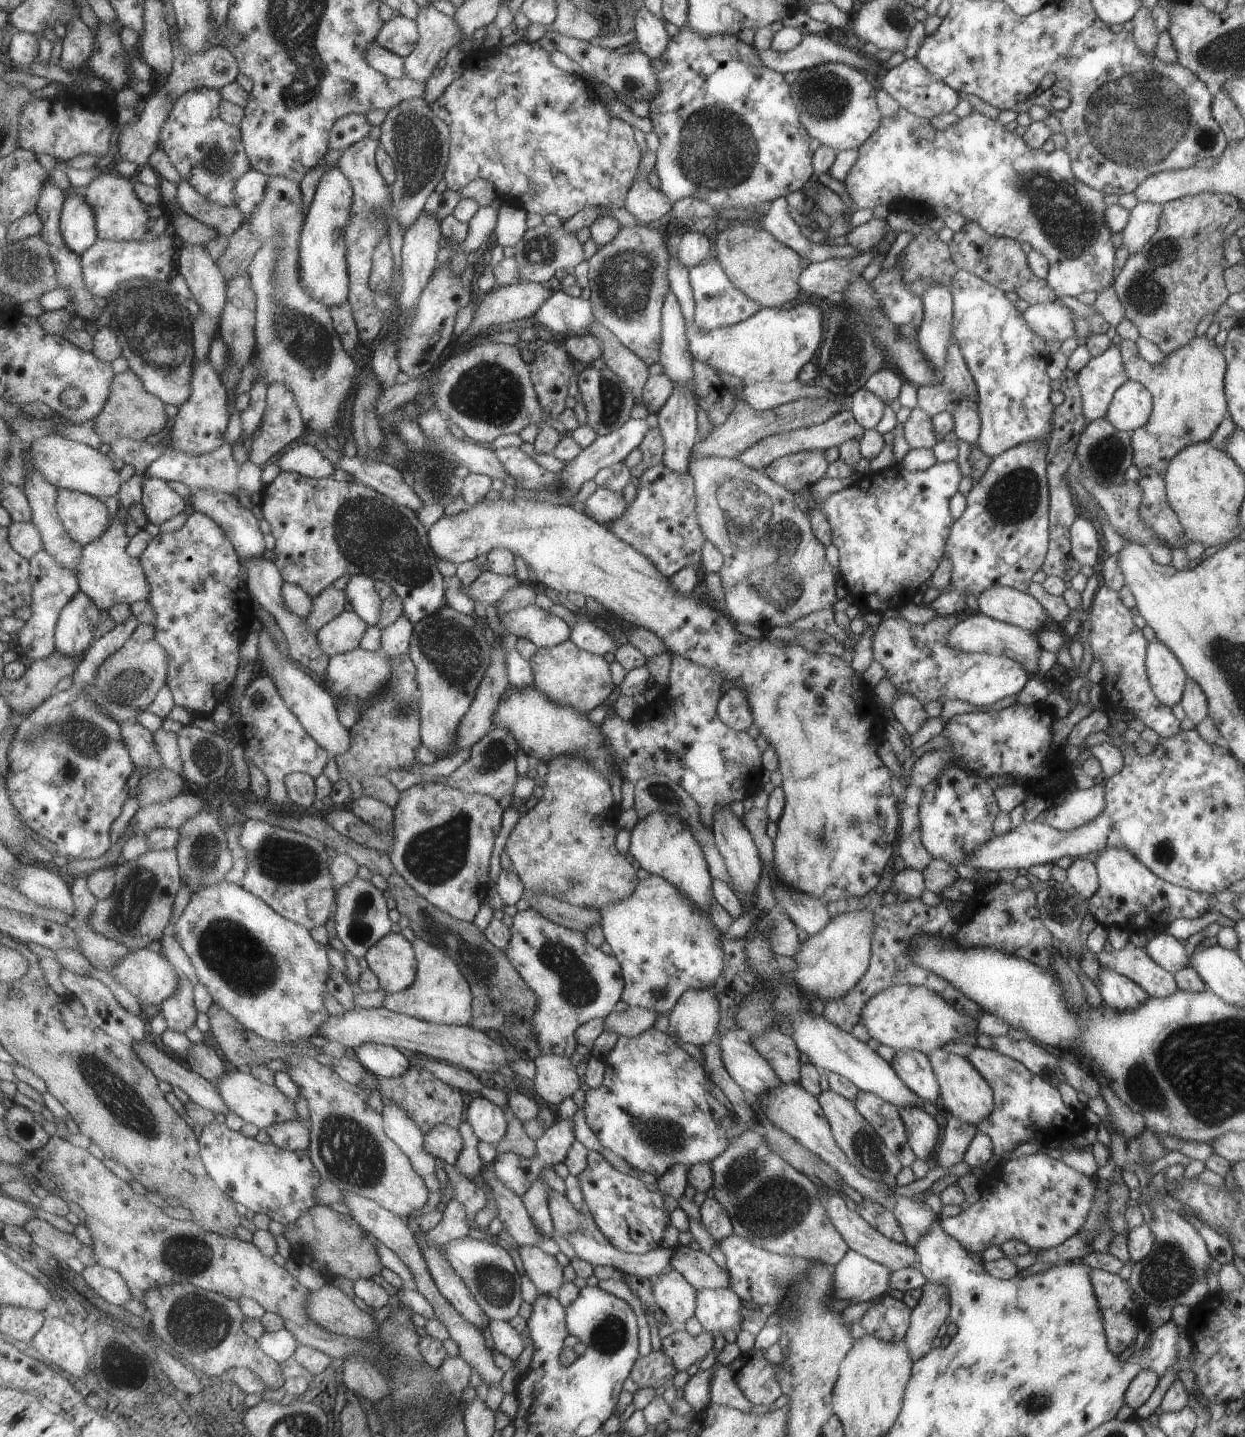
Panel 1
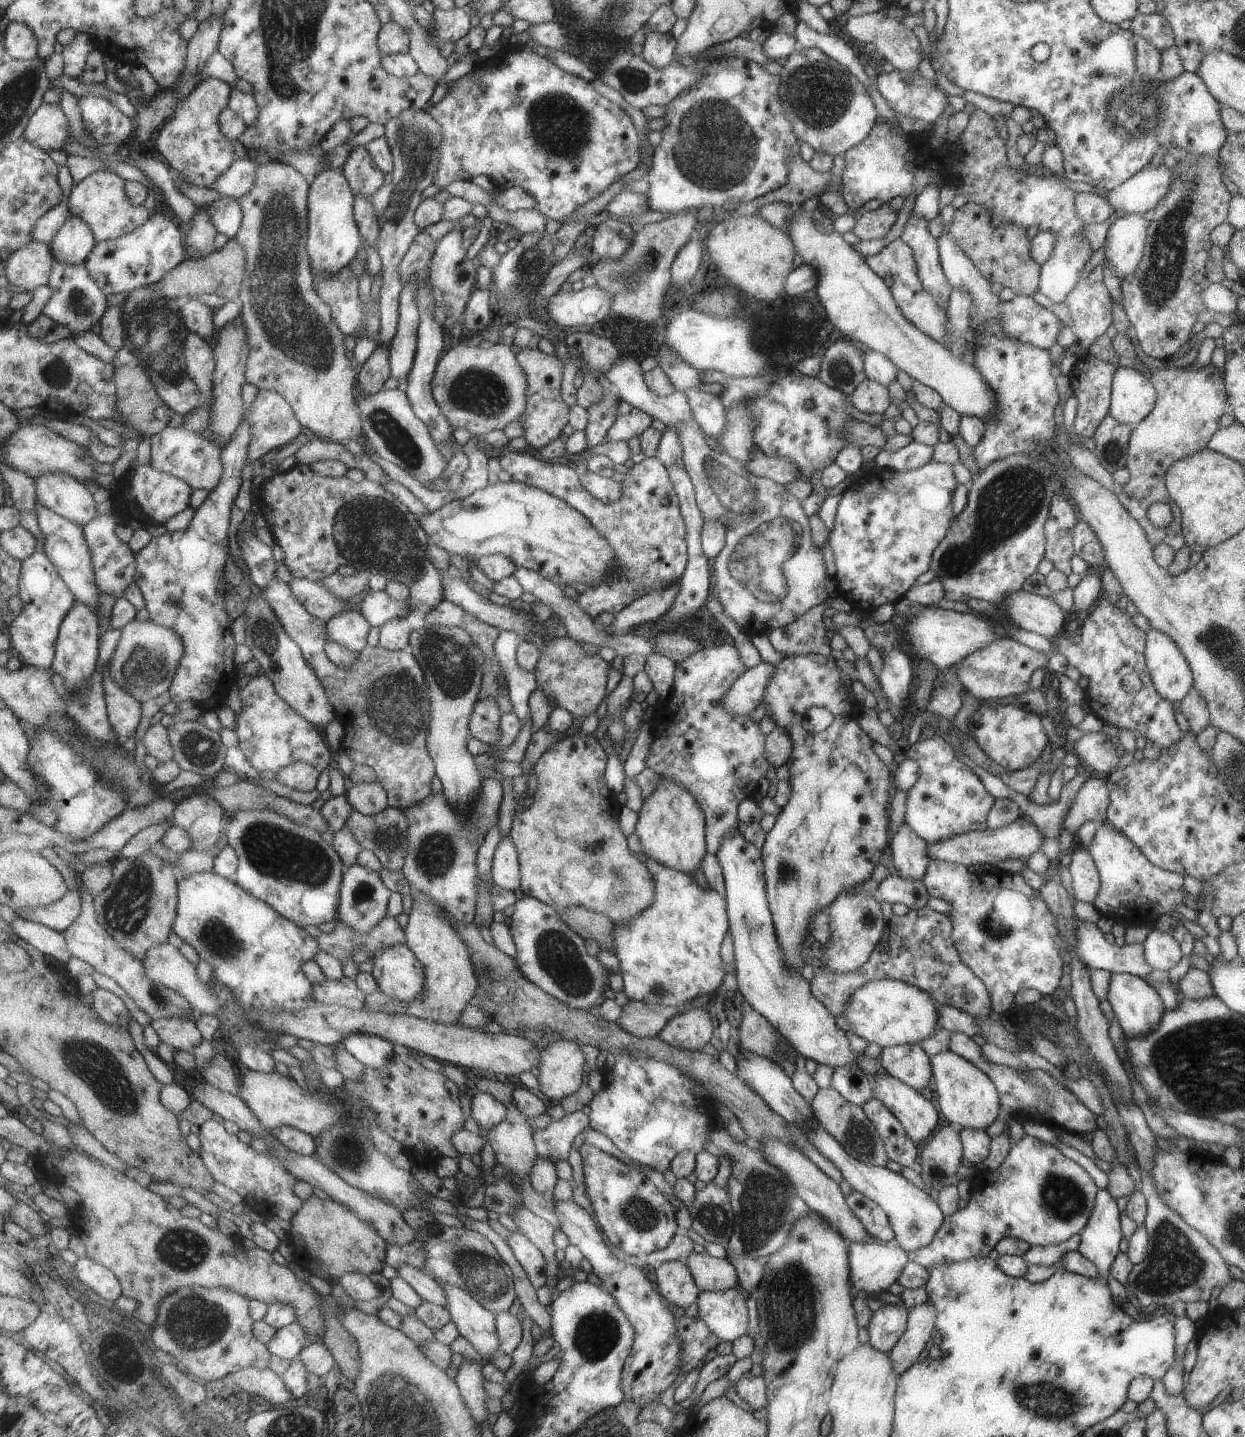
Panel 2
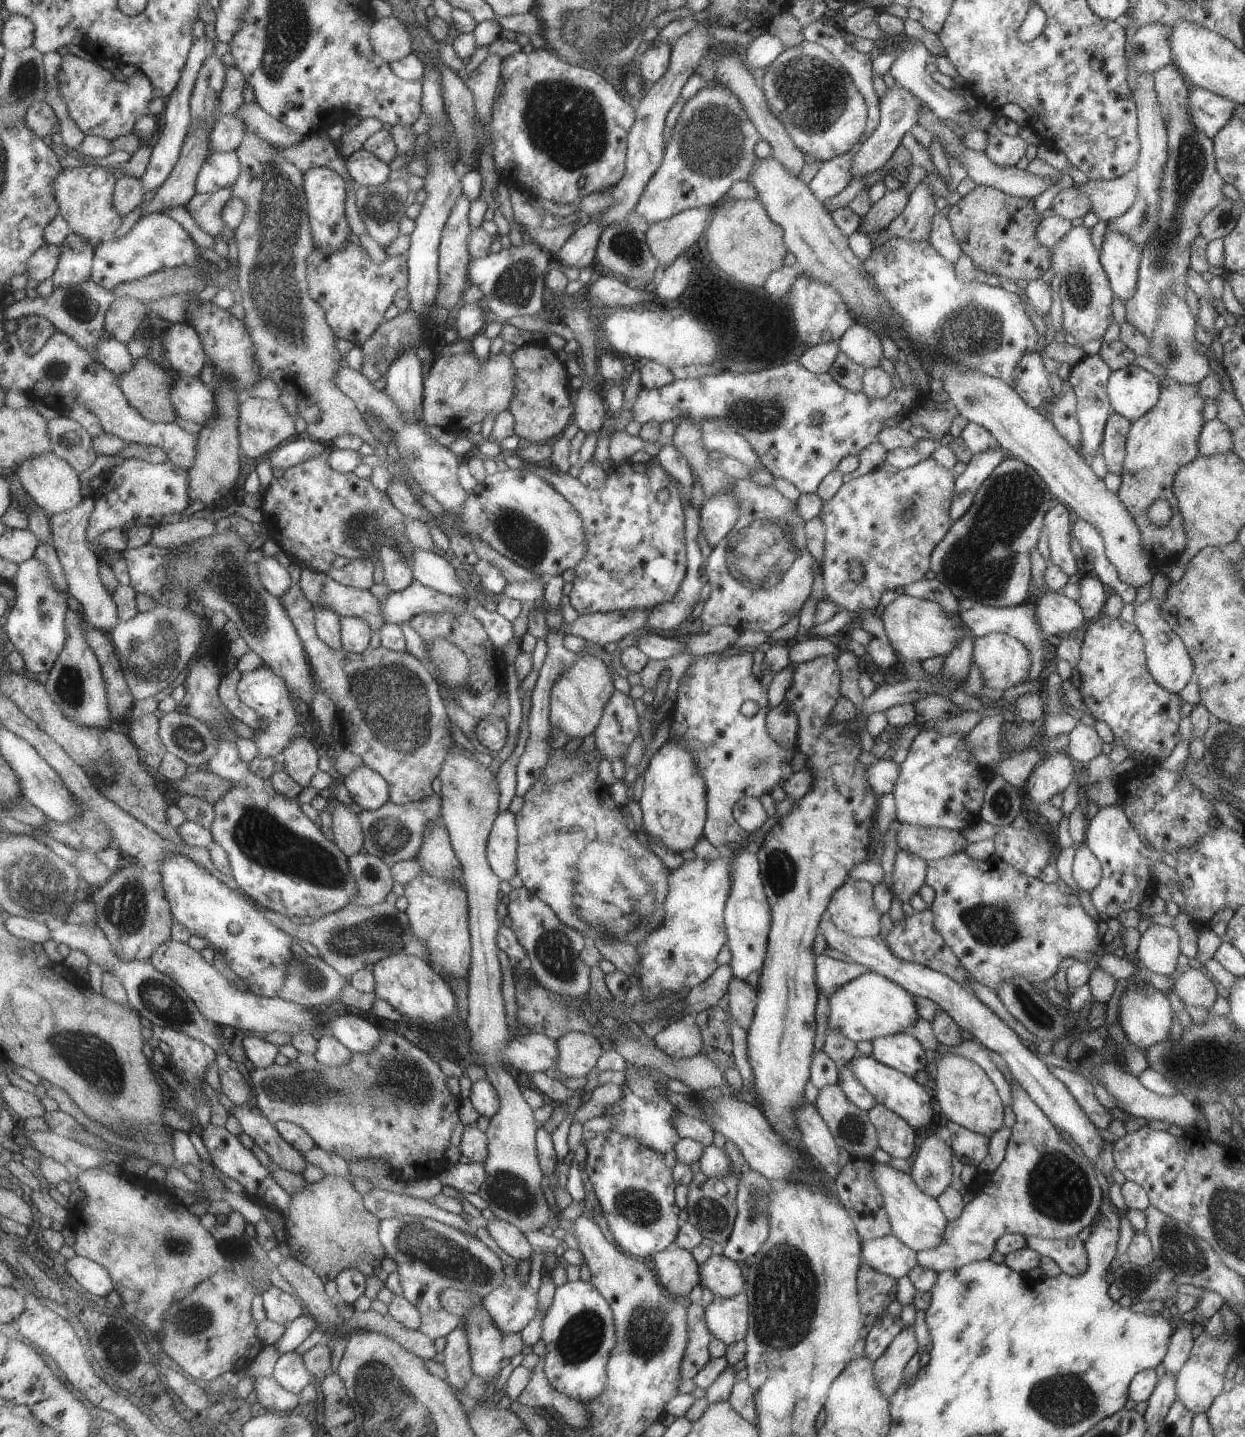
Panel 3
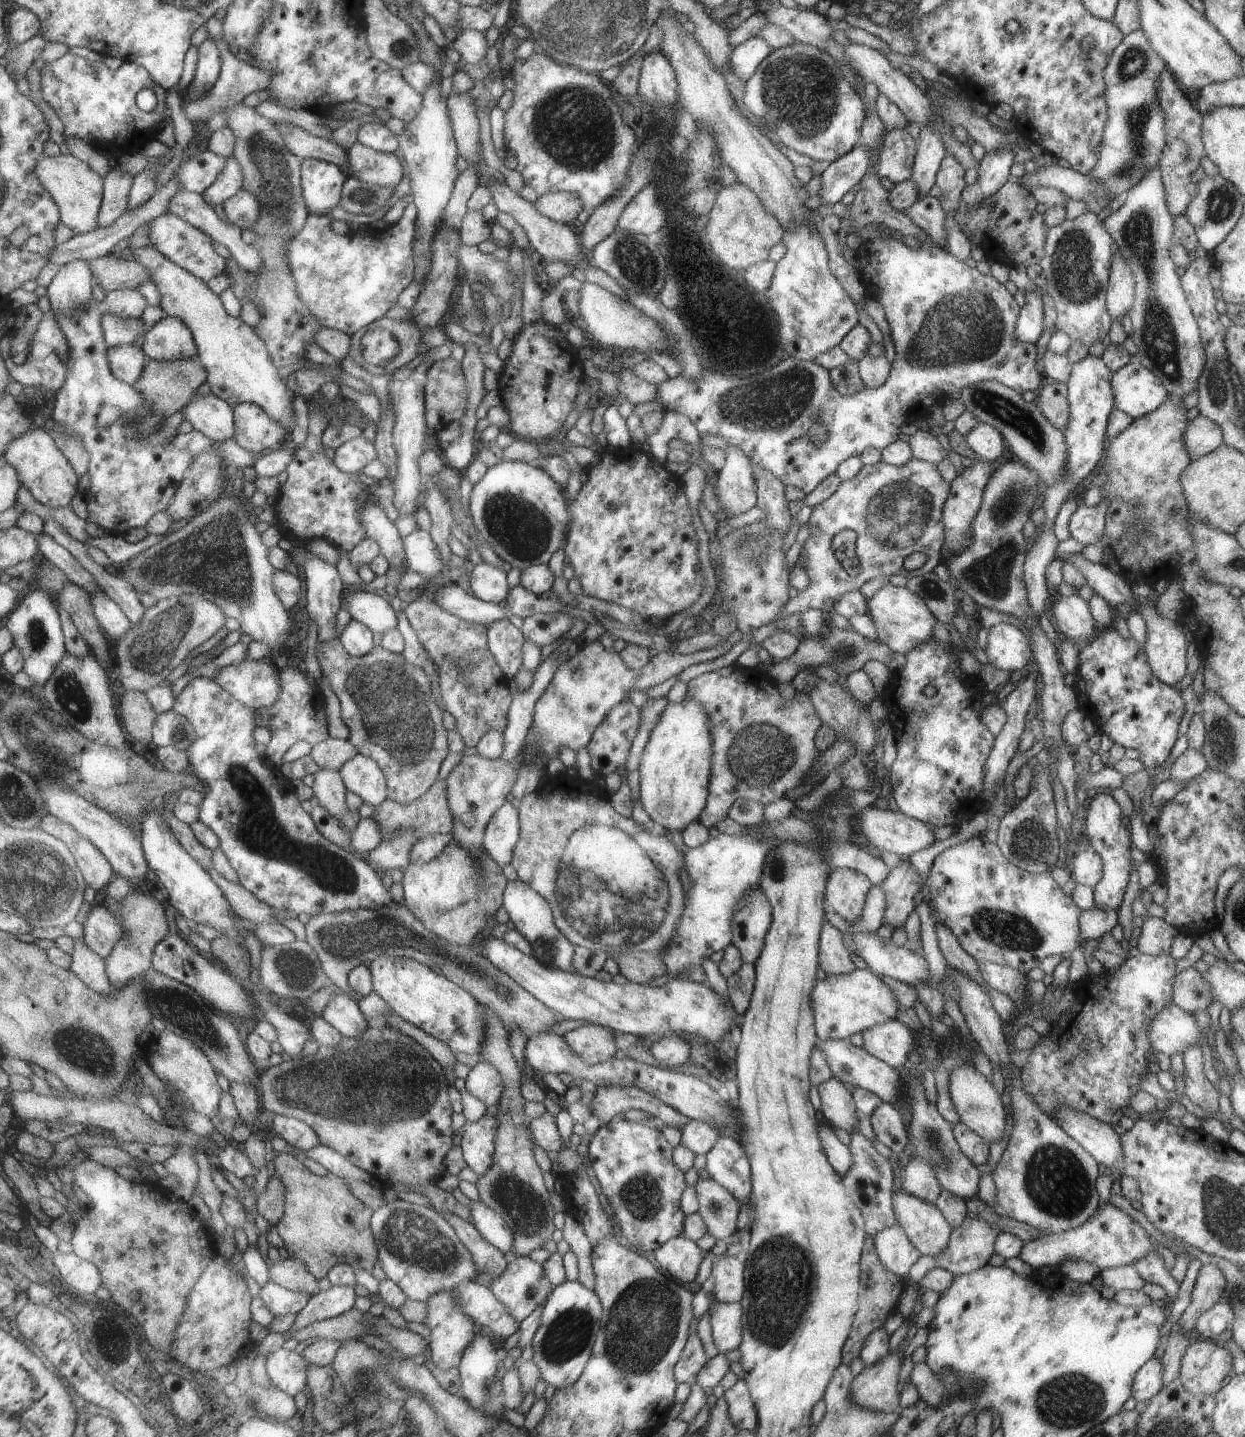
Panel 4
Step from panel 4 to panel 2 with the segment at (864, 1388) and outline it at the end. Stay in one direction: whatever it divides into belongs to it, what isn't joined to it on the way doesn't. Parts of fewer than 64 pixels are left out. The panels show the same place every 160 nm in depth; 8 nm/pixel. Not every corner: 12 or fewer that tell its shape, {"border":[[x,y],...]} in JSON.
{"border":[[929,1302],[908,1311],[905,1332],[888,1352],[898,1376],[935,1332]]}

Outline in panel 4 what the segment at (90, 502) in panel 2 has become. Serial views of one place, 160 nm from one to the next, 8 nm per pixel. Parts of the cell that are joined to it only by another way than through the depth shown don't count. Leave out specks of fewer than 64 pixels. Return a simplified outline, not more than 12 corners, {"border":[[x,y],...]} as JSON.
{"border":[[43,427],[5,448],[23,485],[45,506],[63,508],[79,476]]}

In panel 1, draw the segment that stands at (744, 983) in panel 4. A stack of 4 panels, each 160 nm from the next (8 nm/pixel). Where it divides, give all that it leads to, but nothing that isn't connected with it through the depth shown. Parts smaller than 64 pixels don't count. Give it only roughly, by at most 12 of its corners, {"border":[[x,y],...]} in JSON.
{"border":[[769,1028],[752,1048],[783,1084],[798,1084],[801,1064],[793,1040]]}

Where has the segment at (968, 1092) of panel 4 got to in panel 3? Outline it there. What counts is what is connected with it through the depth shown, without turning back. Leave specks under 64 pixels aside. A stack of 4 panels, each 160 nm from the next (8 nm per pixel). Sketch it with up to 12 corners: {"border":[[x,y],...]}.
{"border":[[935,1051],[935,1098],[948,1121],[989,1138],[1003,1126],[993,1081]]}

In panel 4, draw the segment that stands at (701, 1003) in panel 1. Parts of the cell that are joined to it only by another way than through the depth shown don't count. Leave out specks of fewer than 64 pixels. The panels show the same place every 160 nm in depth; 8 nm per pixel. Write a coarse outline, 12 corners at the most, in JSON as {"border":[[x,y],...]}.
{"border":[[679,1034],[651,1044],[657,1064],[675,1068],[689,1061],[689,1046]]}

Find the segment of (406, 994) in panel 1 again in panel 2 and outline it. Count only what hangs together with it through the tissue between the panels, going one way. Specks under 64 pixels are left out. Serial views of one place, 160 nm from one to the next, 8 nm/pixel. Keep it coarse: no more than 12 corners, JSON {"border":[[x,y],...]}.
{"border":[[413,890],[406,943],[427,974],[423,997],[379,990],[375,1012],[457,1024],[481,989],[449,914]]}

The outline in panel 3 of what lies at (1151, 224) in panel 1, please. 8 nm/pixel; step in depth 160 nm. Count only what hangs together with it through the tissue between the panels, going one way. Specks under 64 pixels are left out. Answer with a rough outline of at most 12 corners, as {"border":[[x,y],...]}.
{"border":[[1106,228],[1098,261],[1112,293],[1128,301],[1140,250],[1125,233]]}

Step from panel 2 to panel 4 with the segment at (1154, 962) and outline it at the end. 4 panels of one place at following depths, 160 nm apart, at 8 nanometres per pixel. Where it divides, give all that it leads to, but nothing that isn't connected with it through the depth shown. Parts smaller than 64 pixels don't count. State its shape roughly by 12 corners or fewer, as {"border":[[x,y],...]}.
{"border":[[1146,917],[1136,931],[1137,951],[1170,954],[1179,934],[1161,918]]}

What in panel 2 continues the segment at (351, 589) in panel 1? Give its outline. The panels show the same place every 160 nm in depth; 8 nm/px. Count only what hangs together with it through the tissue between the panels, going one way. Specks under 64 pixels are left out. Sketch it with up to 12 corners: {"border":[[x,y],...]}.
{"border":[[369,587],[358,609],[372,627],[411,613],[396,601]]}

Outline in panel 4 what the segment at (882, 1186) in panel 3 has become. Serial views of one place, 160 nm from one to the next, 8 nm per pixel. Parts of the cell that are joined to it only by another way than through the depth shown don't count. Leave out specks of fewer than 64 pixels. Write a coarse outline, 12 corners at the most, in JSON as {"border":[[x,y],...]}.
{"border":[[893,1192],[894,1218],[925,1256],[949,1250],[952,1229],[934,1204]]}

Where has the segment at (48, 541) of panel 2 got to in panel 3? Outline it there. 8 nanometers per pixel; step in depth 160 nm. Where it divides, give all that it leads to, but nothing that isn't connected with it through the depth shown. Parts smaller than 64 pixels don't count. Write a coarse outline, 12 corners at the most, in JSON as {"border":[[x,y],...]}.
{"border":[[95,499],[52,515],[68,592],[87,622],[110,633],[121,620],[90,547]]}

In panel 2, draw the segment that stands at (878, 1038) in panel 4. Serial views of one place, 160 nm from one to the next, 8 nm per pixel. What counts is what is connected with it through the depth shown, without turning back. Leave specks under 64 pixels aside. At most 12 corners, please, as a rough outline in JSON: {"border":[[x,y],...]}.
{"border":[[917,1043],[882,1047],[887,1075],[916,1091],[930,1086],[930,1058]]}

